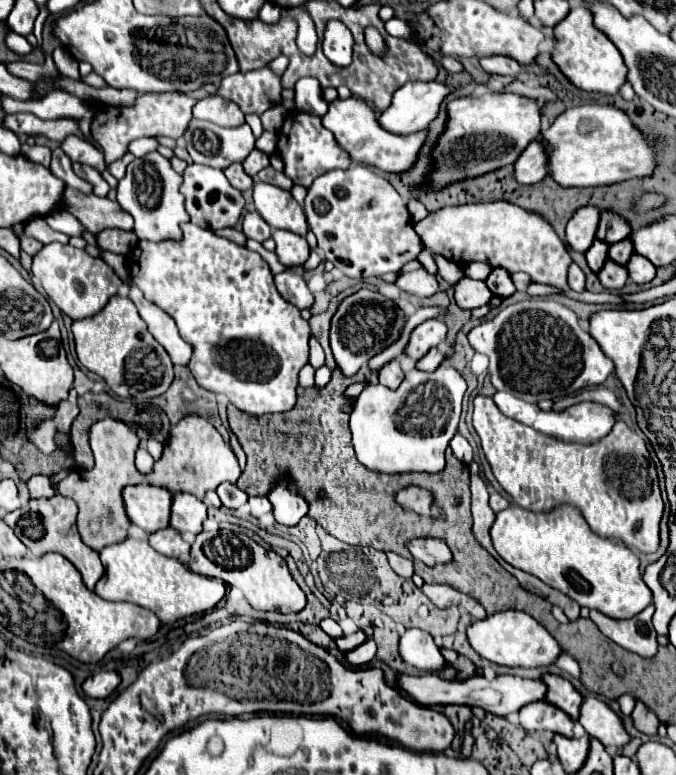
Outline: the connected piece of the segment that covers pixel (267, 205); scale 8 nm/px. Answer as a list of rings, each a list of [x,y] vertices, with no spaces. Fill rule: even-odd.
[[[255,182],[253,186],[253,200],[257,212],[263,216],[263,220],[275,230],[289,230],[293,234],[305,236],[309,230],[307,218],[303,208],[297,204],[297,200],[291,196],[291,192],[281,190],[273,184]]]

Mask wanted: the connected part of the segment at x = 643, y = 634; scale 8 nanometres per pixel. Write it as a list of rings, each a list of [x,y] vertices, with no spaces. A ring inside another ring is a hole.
[[[649,606],[633,618],[613,620],[597,610],[591,610],[591,620],[615,644],[621,644],[623,648],[637,652],[643,658],[653,658],[657,654],[657,646],[659,646],[657,632],[653,632],[653,624],[651,624],[653,612],[655,612],[655,608]]]

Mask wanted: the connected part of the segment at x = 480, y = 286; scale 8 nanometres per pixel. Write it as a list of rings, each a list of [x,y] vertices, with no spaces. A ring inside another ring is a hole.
[[[463,276],[457,284],[455,284],[455,300],[461,308],[479,308],[483,304],[487,304],[491,300],[491,292],[487,288],[485,282],[481,280],[471,280],[467,276]]]

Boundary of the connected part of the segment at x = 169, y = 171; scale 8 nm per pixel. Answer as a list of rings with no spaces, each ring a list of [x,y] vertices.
[[[157,150],[145,154],[143,158],[135,158],[127,166],[127,174],[117,184],[117,202],[135,218],[135,234],[139,240],[179,240],[181,226],[189,222],[189,214],[183,206],[183,196],[179,192],[181,174],[177,174],[171,162],[161,156]]]

